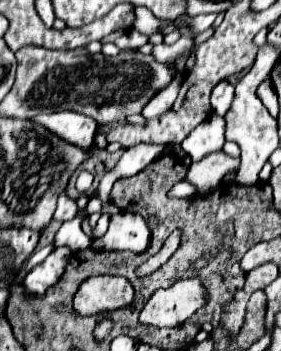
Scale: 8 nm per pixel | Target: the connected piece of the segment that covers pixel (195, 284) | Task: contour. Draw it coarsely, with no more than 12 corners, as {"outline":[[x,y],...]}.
{"outline":[[199,278],[157,290],[141,322],[181,326],[208,299]]}

